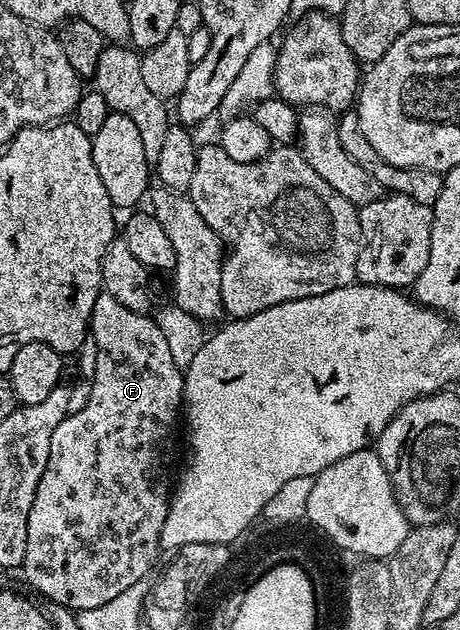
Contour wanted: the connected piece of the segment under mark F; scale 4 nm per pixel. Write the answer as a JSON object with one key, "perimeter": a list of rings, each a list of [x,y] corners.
{"perimeter":[[[102,292],[96,298],[96,306],[92,306],[92,314],[90,315],[90,330],[88,333],[89,339],[94,340],[94,377],[88,380],[90,393],[88,394],[88,402],[84,406],[84,410],[79,412],[71,412],[69,416],[64,418],[64,422],[60,422],[60,426],[56,426],[56,434],[52,434],[52,446],[48,454],[48,466],[44,470],[44,474],[40,478],[40,486],[36,486],[36,494],[32,502],[32,510],[28,510],[28,542],[26,543],[26,553],[22,559],[21,575],[26,575],[26,580],[39,592],[42,596],[47,596],[47,601],[50,604],[59,604],[65,608],[73,610],[75,613],[83,612],[84,610],[92,610],[96,606],[104,606],[104,602],[112,602],[112,598],[116,598],[116,594],[120,594],[123,590],[128,590],[128,586],[133,586],[136,582],[140,582],[140,578],[150,576],[155,571],[154,559],[160,553],[160,545],[162,542],[162,531],[164,530],[164,522],[168,518],[168,510],[170,509],[170,497],[172,495],[172,476],[166,473],[166,467],[170,464],[170,451],[174,448],[174,440],[170,435],[174,432],[174,423],[179,423],[180,409],[182,403],[182,382],[184,379],[183,369],[178,368],[172,360],[172,353],[168,348],[168,339],[162,335],[157,319],[151,318],[145,312],[133,312],[128,310],[128,306],[120,306],[120,302],[116,302],[116,298],[112,298],[112,294]]]}

